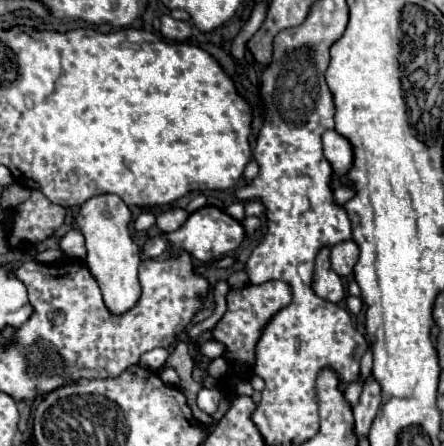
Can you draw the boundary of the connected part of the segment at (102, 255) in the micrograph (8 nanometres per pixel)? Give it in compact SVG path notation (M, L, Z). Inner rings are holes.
M118 195L92 197L82 205L78 213L78 227L86 237L86 249L88 249L86 265L92 277L96 279L96 283L100 285L104 305L112 315L122 315L130 311L142 295L142 287L138 281L138 265L142 259L138 245L130 237L130 229L128 229L130 219L132 213ZM104 209L110 213L110 217L104 215Z

